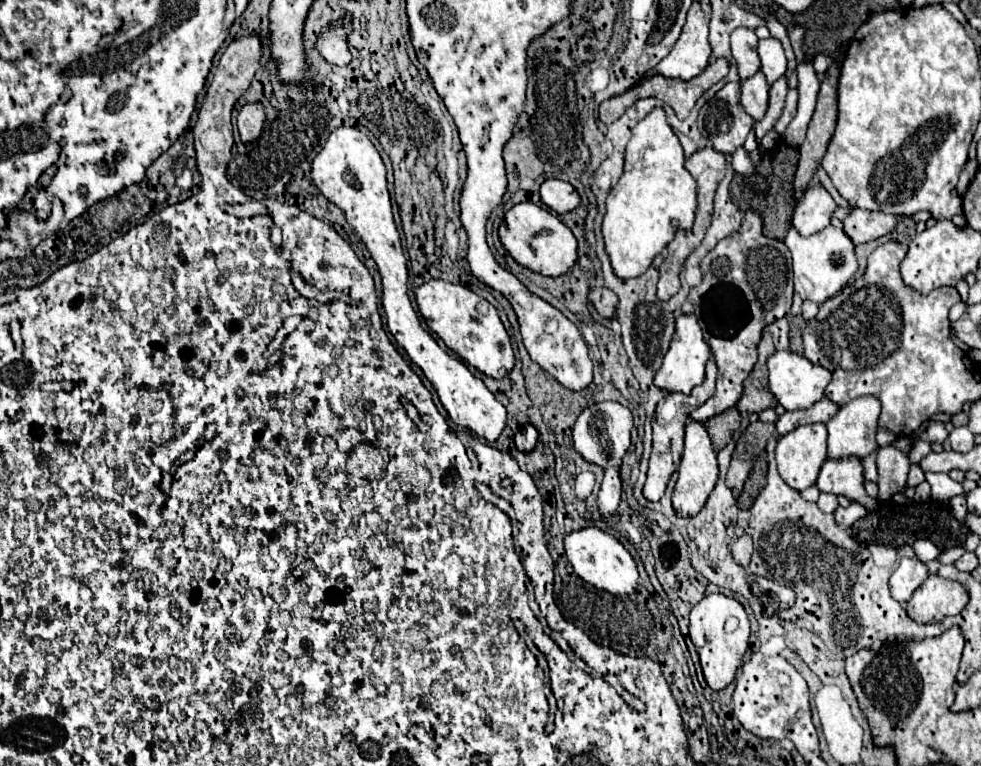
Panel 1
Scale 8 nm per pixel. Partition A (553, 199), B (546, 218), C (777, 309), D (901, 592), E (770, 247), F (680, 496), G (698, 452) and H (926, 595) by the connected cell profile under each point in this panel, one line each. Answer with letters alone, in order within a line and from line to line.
A
B
C E
D
F G
H

